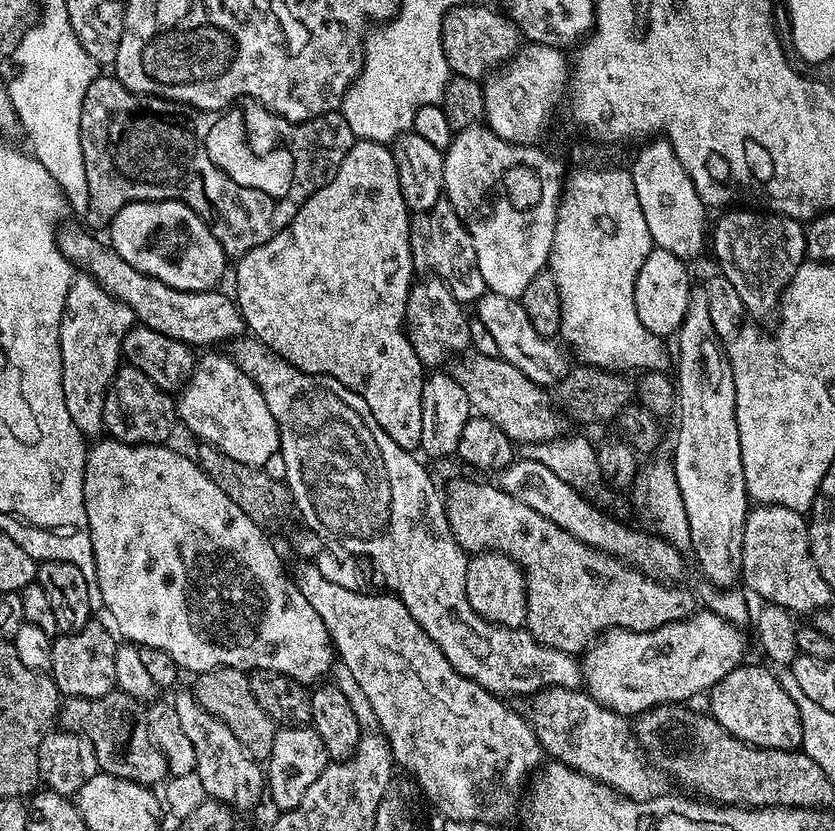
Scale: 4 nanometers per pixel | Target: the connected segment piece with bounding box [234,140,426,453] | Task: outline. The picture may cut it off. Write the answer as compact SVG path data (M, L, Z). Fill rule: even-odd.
M356 140L352 149L342 160L338 170L332 175L326 186L319 188L294 214L294 218L274 238L270 238L262 246L243 253L235 261L236 264L236 292L234 299L244 319L245 329L257 340L261 340L270 350L274 350L287 364L292 364L298 370L315 376L329 376L338 378L342 386L354 390L364 399L366 406L370 406L370 414L402 446L407 452L415 453L420 447L422 438L422 386L426 369L420 363L418 354L408 341L408 334L404 330L404 315L406 304L410 298L410 292L414 283L414 249L410 246L410 213L406 202L402 198L402 186L398 186L398 166L394 162L394 154L391 147L379 144L373 140Z

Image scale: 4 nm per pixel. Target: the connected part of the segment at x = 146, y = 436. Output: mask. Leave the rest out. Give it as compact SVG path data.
M121 366L106 394L104 432L113 440L121 440L123 444L167 445L175 428L178 428L177 401L157 384L150 382L142 370Z

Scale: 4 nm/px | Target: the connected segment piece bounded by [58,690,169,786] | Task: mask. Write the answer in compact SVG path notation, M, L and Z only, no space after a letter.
M113 690L102 698L65 699L60 705L58 724L65 732L84 736L94 746L99 771L149 786L163 785L169 779L166 758L148 729L148 710L130 694Z

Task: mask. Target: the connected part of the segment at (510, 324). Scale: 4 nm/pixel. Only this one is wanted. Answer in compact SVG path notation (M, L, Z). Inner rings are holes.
M485 291L484 297L476 301L474 311L475 319L480 320L486 330L490 330L500 351L500 359L518 366L518 370L522 370L522 374L526 374L526 378L530 378L535 384L556 386L561 383L570 369L569 353L555 339L538 334L538 330L530 326L530 318L526 318L526 310L519 299L511 300L502 294Z

